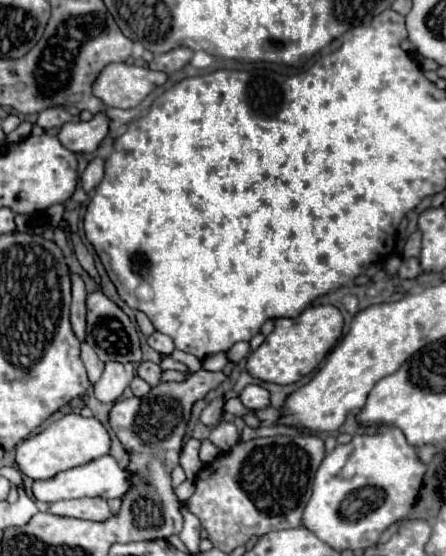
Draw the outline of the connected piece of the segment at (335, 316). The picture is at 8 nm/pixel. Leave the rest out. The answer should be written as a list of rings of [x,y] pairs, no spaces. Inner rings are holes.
[[[315,305],[307,307],[295,319],[277,319],[275,329],[267,335],[257,351],[247,357],[247,371],[269,383],[291,385],[297,383],[303,375],[309,375],[331,351],[343,331],[343,315],[333,305]]]

